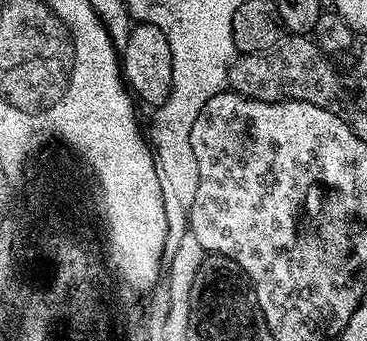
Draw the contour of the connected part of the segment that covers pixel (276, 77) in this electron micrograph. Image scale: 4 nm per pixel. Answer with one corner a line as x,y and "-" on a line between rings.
289,34
258,55
239,56
230,66
227,84
235,94
265,103
304,100
329,106
340,93
340,79
324,58
325,54
311,36

